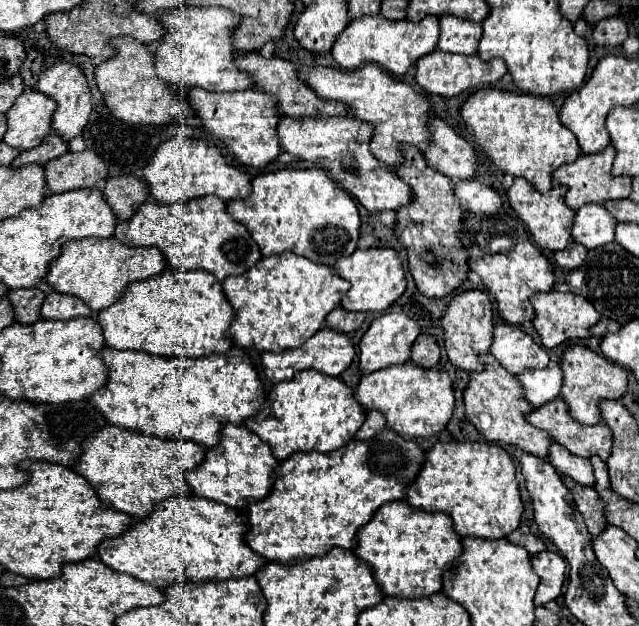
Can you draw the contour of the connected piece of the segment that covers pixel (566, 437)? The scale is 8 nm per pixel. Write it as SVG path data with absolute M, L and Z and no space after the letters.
M558 398L556 402L548 402L548 404L542 406L542 408L532 410L532 412L528 414L528 420L530 420L530 424L534 424L536 428L546 430L546 432L554 438L554 442L562 444L564 448L568 448L568 450L570 450L572 454L576 454L576 456L582 456L582 458L600 456L600 458L604 458L604 462L606 462L608 456L610 456L610 450L612 450L612 430L610 430L604 422L600 422L598 426L584 426L584 424L576 422L576 420L570 416L568 404L566 404L562 398Z

